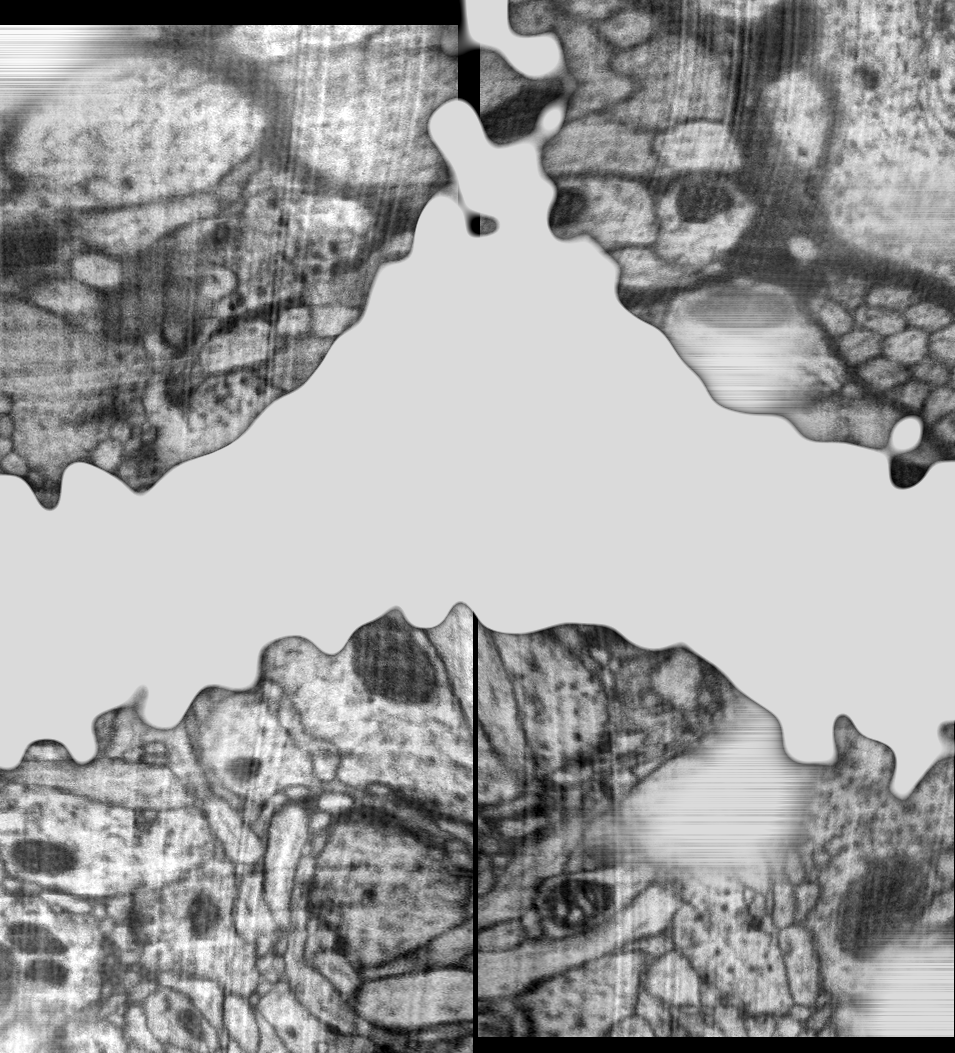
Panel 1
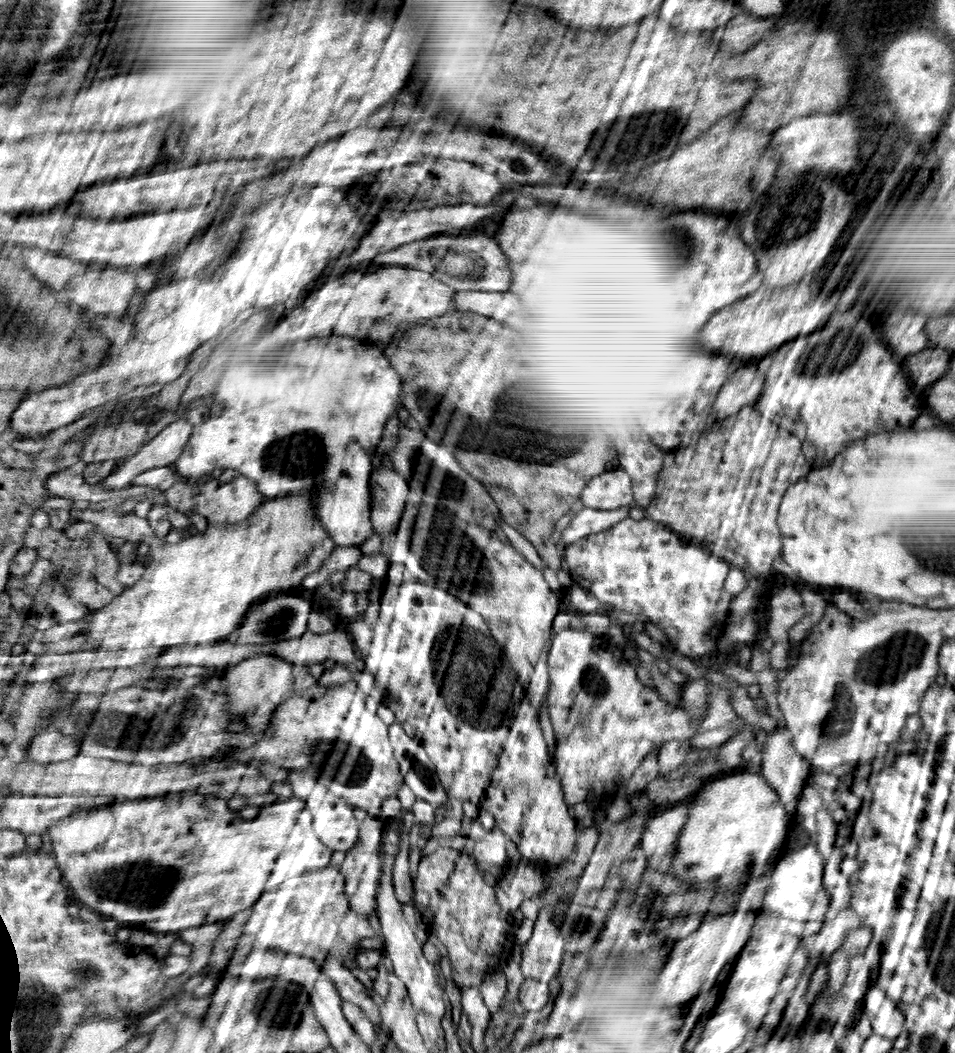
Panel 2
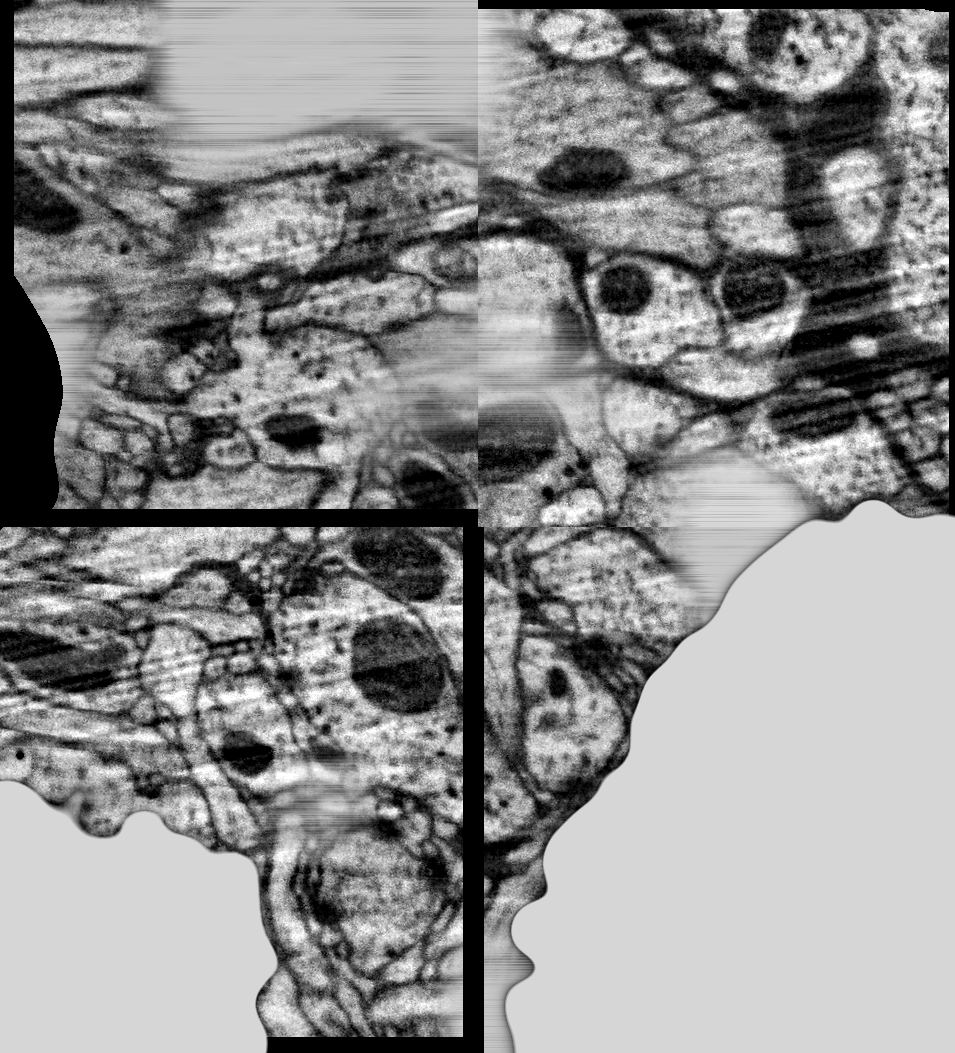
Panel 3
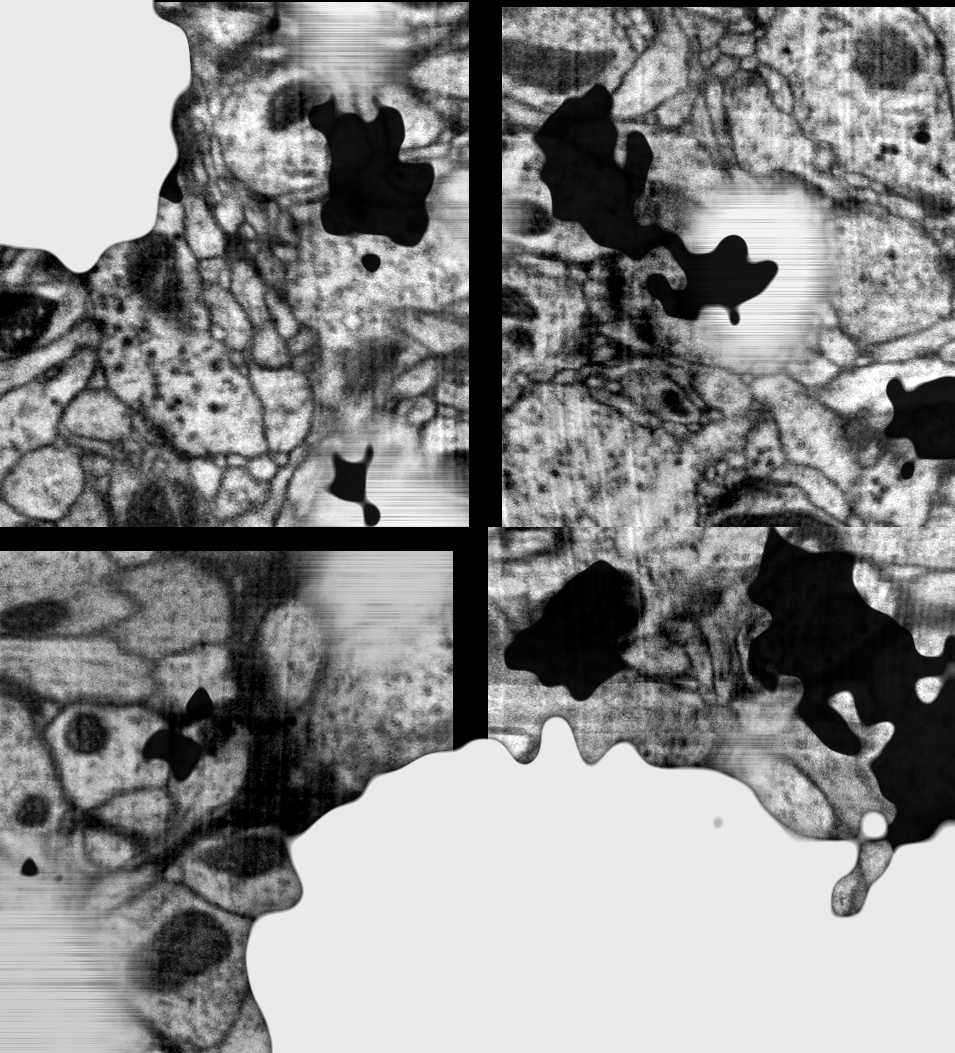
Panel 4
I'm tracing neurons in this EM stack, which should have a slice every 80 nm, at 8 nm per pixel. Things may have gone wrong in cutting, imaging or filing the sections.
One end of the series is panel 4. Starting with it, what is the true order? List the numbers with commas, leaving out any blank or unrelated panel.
4, 1, 3, 2

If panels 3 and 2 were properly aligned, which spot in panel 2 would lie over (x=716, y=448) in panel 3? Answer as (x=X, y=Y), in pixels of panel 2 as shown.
(x=732, y=414)

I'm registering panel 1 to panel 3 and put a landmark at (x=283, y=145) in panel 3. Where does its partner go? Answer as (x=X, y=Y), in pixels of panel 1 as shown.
(x=165, y=200)

